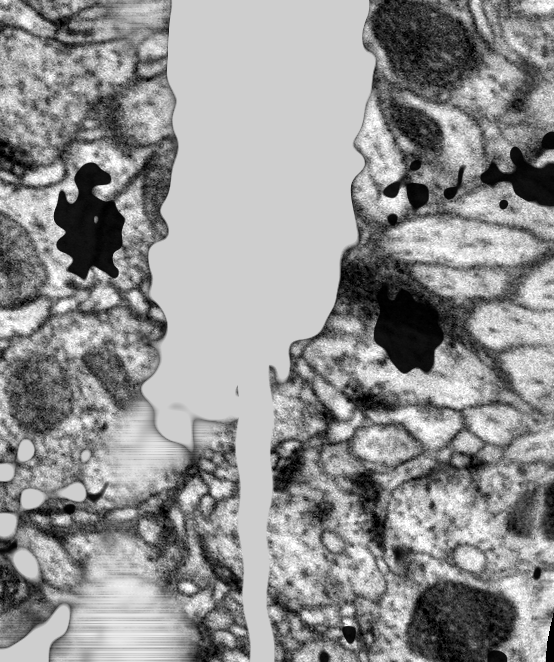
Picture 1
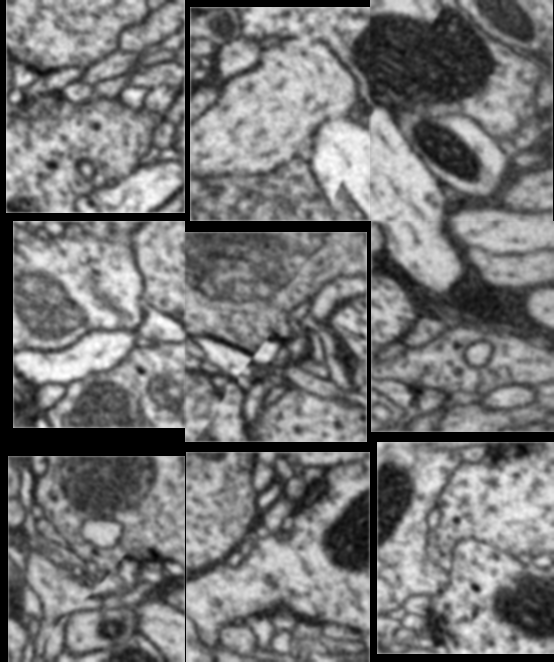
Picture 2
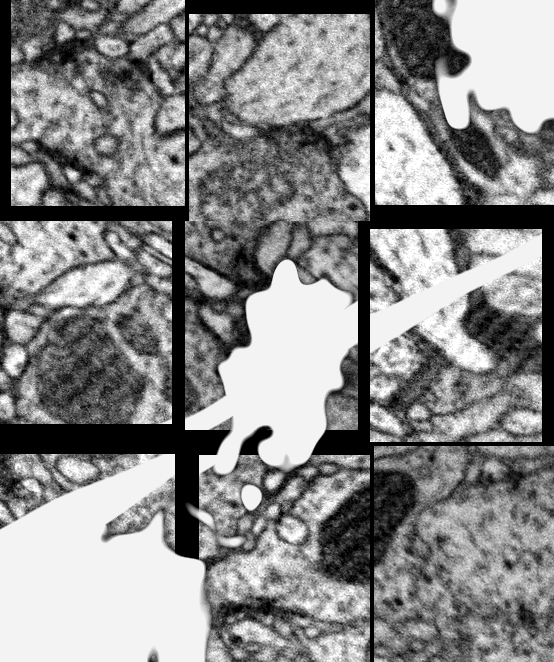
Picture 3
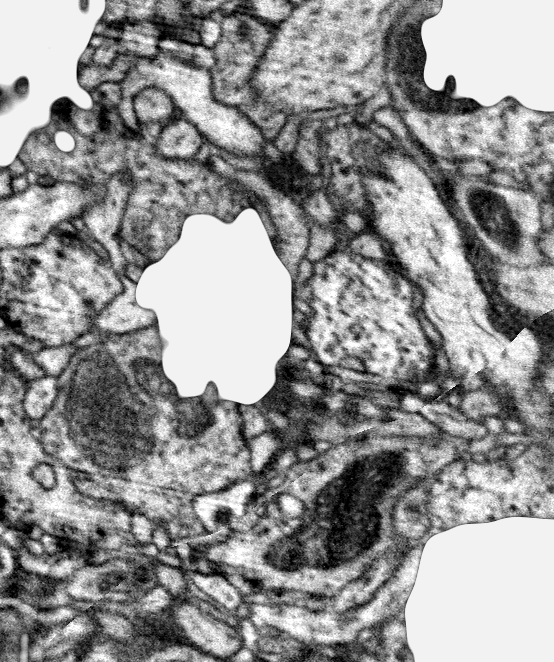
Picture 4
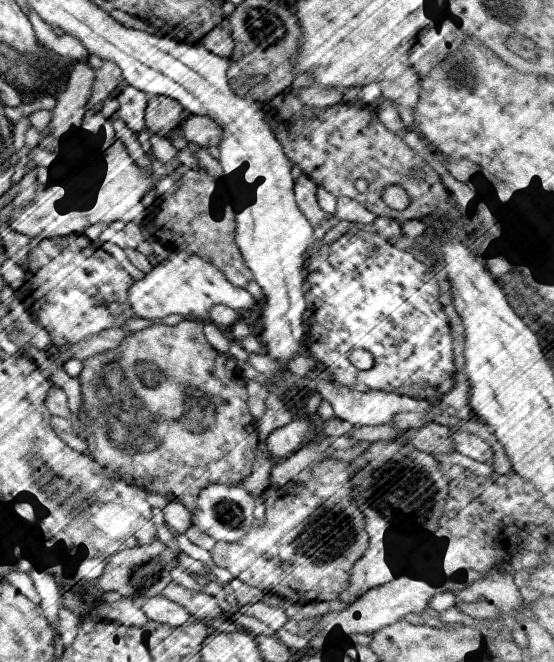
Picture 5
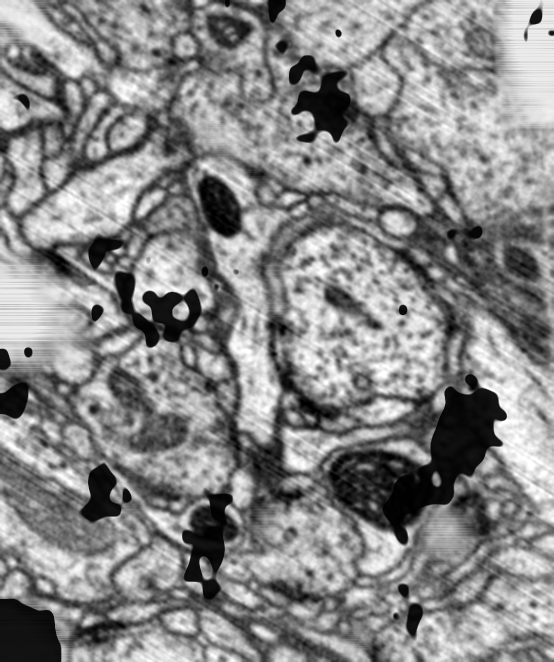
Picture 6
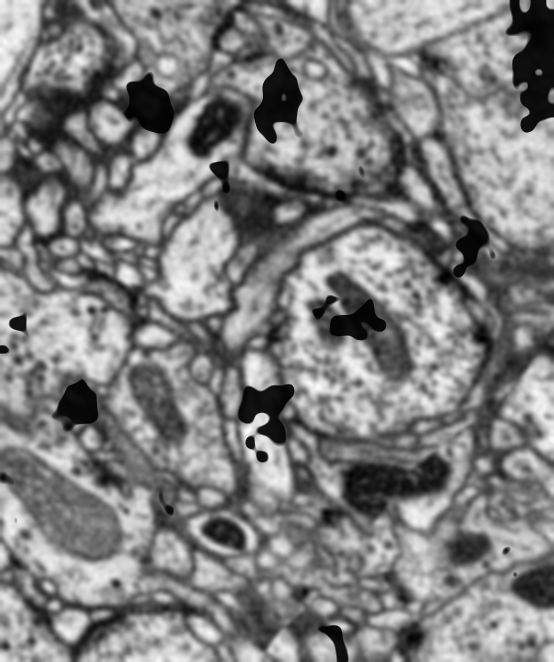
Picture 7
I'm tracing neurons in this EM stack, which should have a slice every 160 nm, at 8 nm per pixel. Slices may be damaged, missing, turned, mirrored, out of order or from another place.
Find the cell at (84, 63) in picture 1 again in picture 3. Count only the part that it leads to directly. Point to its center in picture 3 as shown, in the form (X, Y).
(224, 213)

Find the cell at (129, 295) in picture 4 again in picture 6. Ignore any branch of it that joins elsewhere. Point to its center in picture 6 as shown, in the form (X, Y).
(168, 286)

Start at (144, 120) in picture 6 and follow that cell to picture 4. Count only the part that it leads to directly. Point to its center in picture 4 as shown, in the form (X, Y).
(152, 105)

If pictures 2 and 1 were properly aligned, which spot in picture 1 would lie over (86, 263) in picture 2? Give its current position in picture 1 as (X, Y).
(41, 219)

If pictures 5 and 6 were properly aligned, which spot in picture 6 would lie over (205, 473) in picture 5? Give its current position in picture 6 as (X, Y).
(188, 482)

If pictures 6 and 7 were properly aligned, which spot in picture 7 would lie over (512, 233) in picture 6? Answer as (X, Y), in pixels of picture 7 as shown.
(532, 253)

